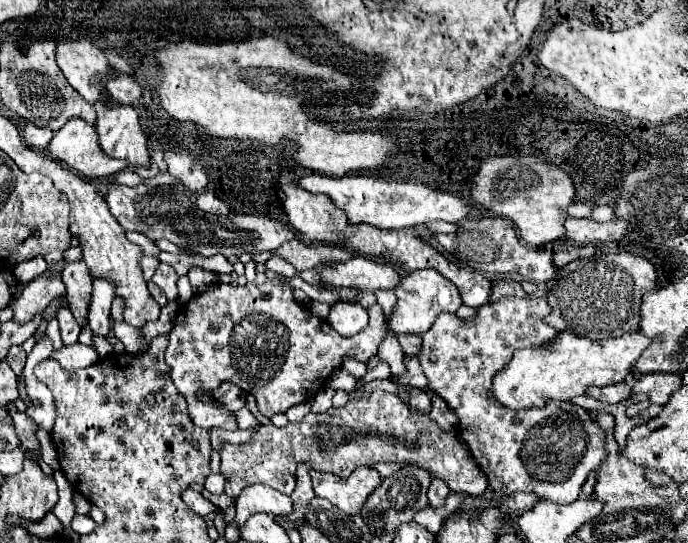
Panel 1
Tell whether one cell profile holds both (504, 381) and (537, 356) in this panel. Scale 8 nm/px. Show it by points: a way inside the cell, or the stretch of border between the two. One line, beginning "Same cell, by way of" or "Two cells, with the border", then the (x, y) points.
Same cell, by way of (521, 368)

